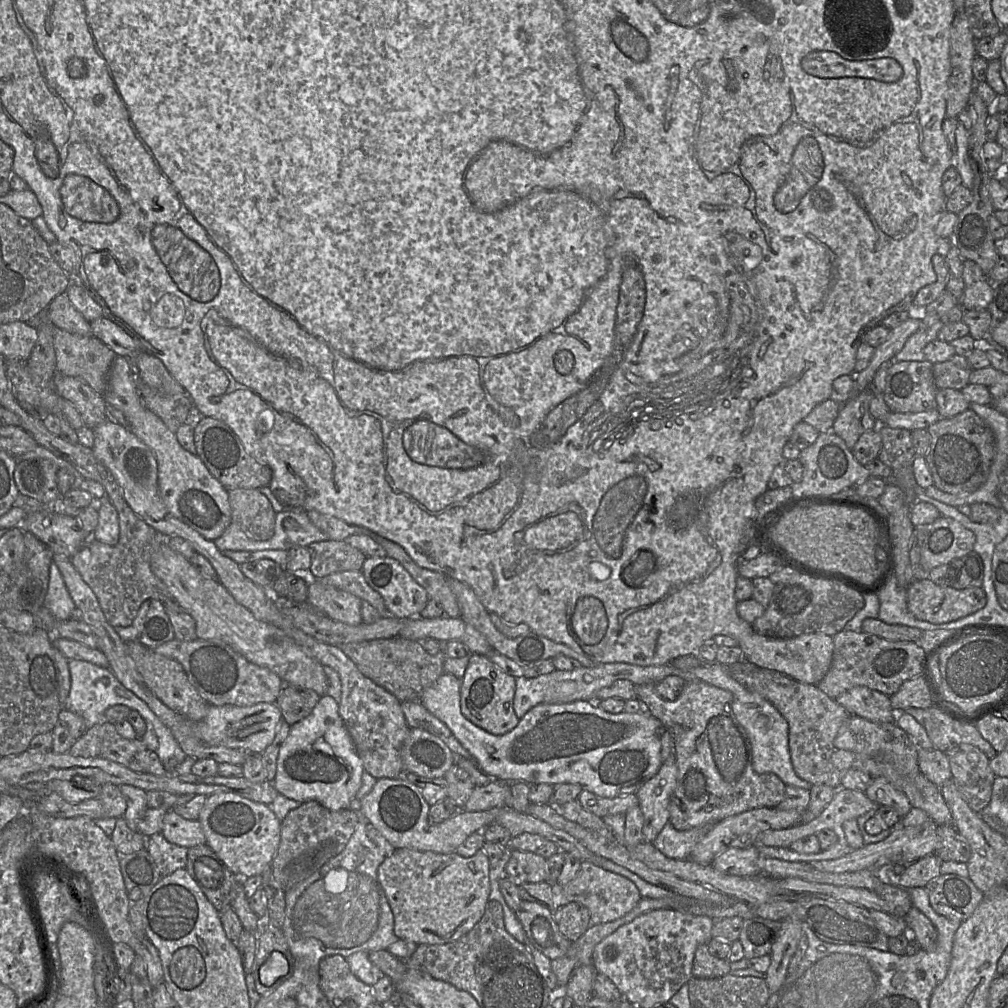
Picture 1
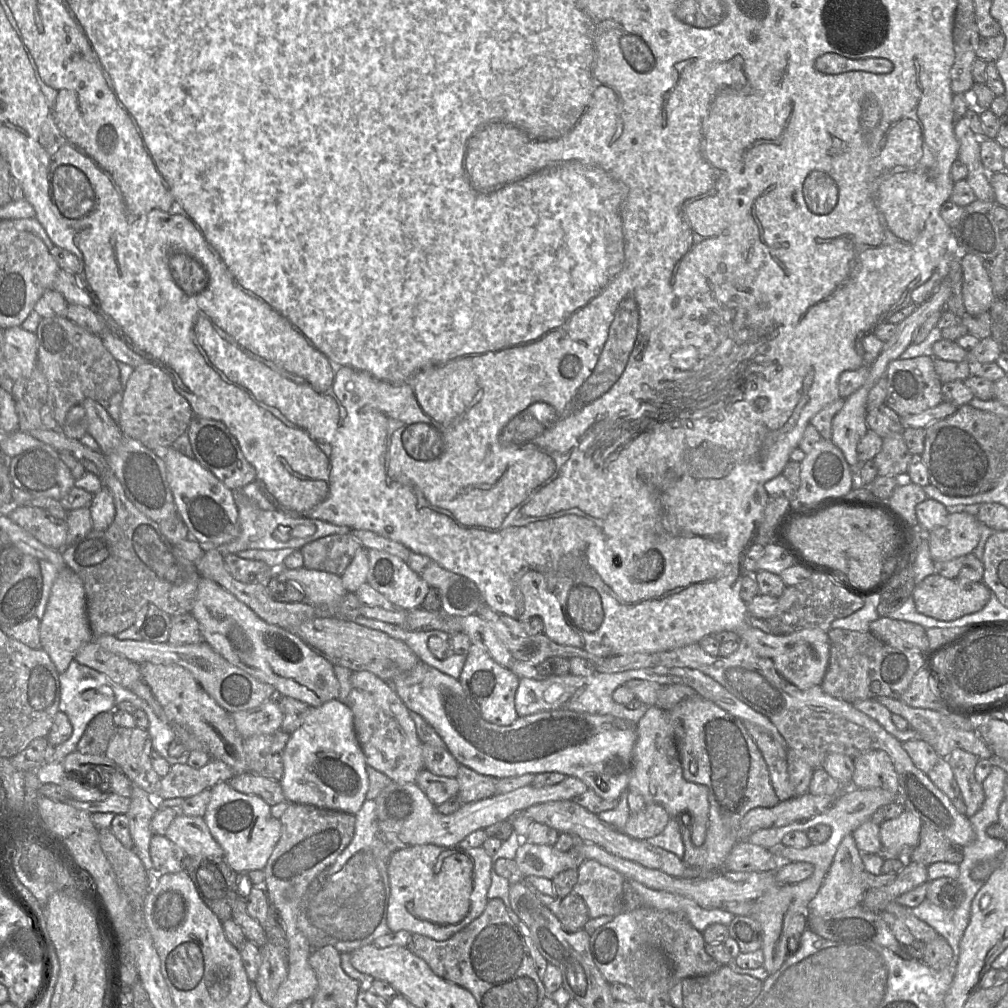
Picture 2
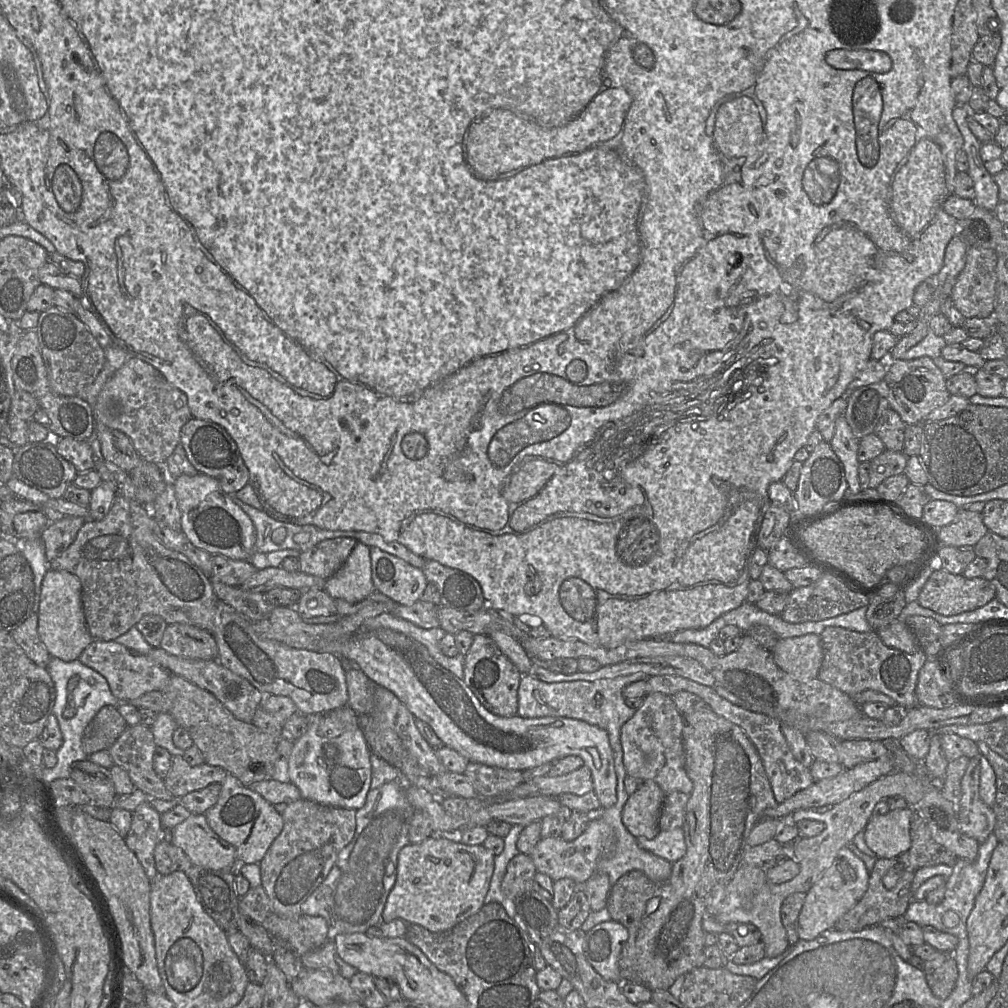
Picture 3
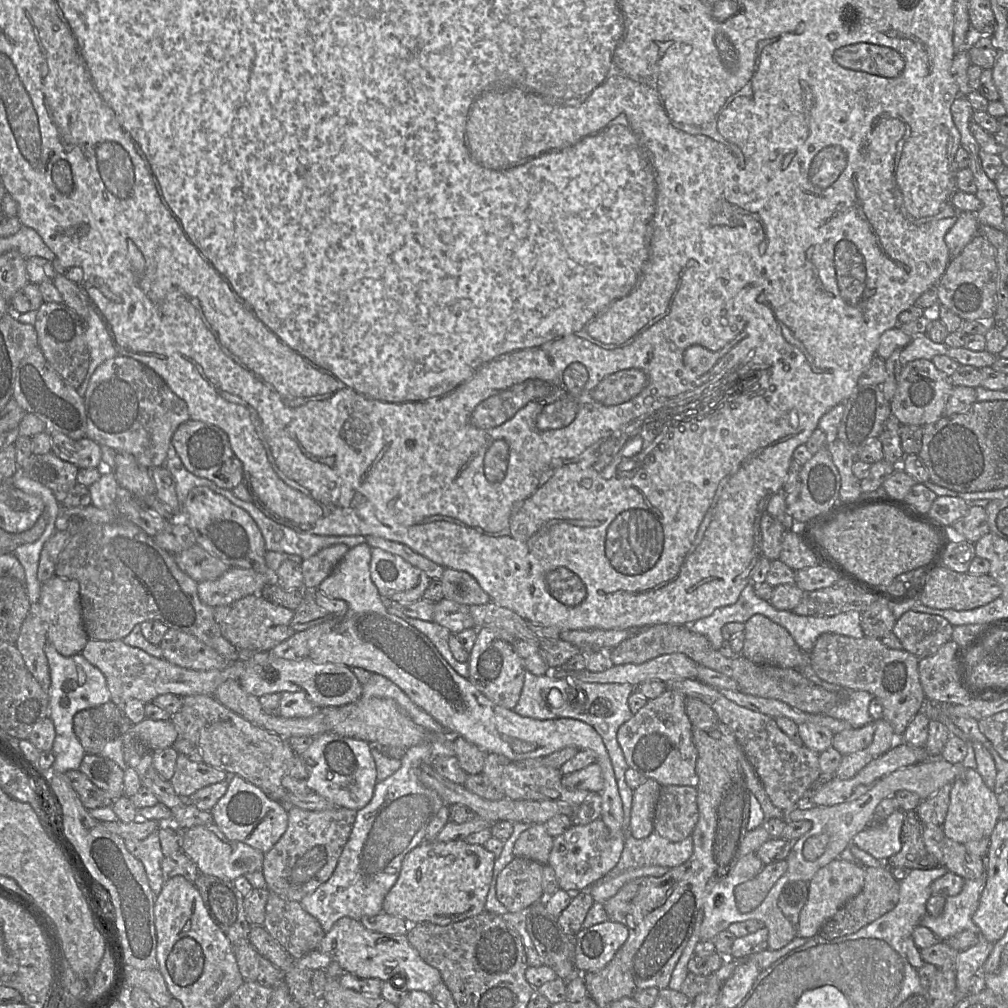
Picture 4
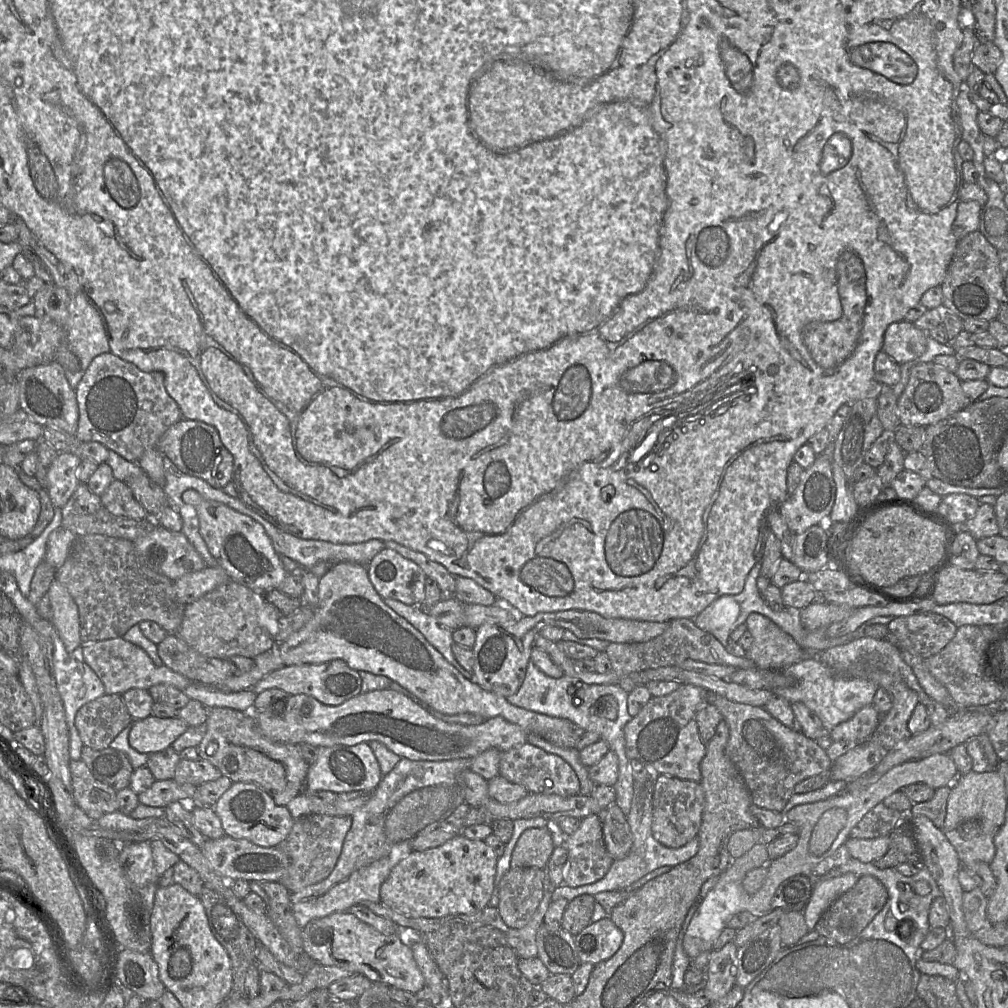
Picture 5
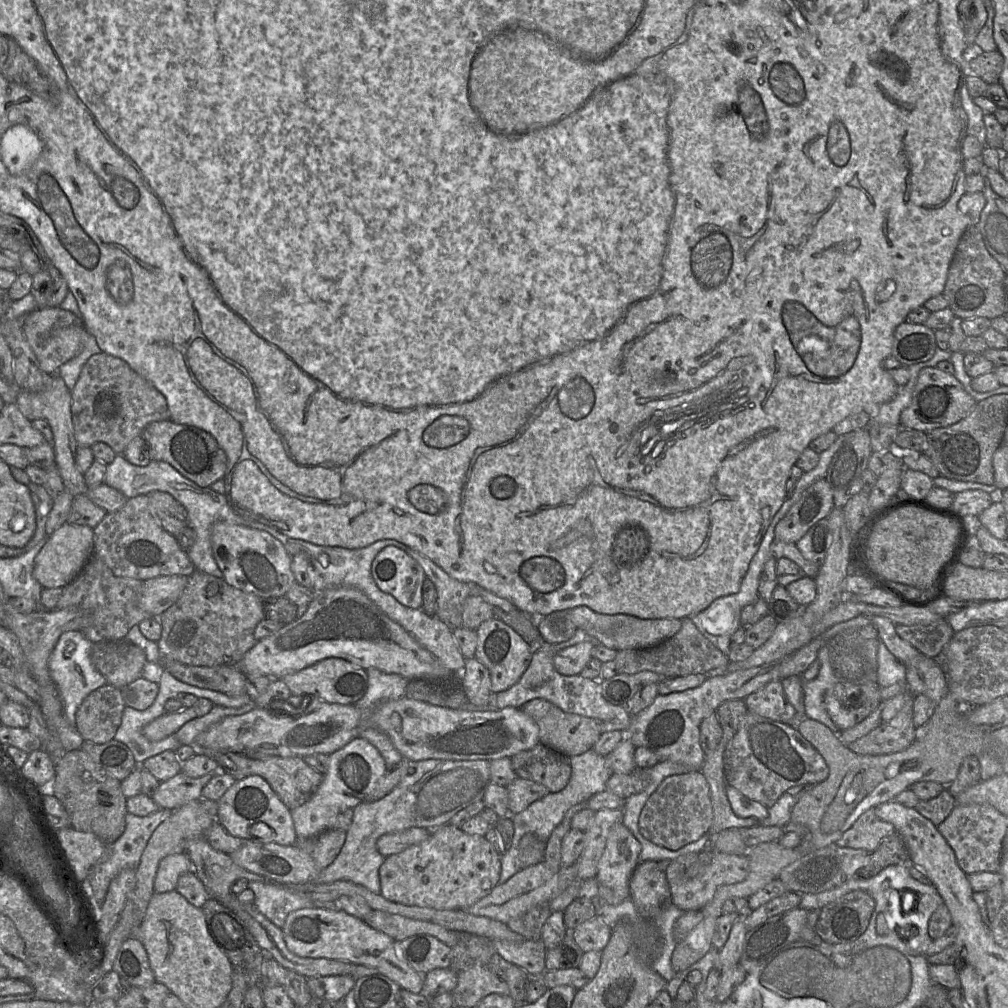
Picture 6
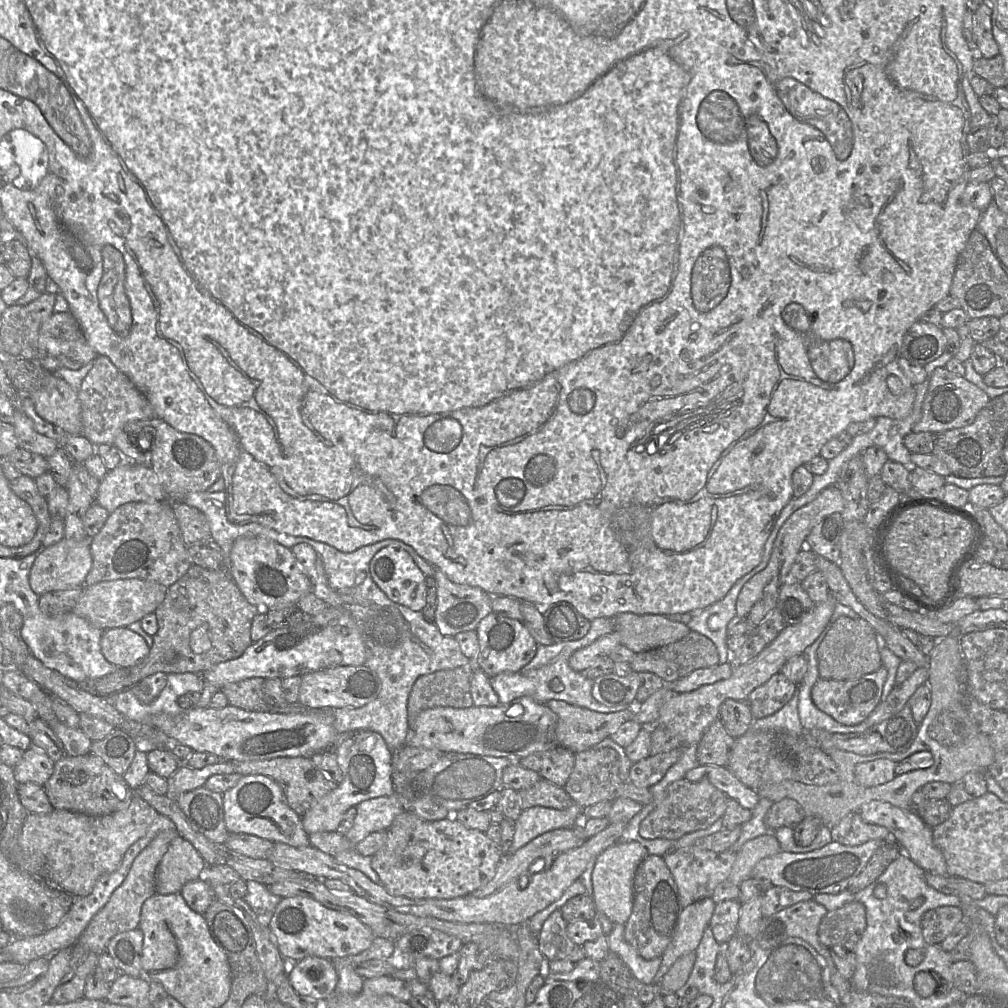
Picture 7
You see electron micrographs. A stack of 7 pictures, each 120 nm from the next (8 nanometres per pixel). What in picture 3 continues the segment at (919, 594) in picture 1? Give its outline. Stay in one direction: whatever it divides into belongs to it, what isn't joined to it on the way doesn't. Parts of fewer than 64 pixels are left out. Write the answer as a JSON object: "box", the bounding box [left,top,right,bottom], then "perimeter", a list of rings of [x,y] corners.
{"box":[918,567,996,616],"perimeter":[[[936,567],[918,596],[918,603],[943,616],[984,606],[996,597],[994,585],[984,577],[968,579]]]}

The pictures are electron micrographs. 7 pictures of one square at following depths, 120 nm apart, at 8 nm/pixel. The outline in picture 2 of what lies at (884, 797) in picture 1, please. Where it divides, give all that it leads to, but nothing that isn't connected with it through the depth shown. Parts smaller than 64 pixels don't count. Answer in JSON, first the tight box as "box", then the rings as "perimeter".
{"box":[849,750,898,794],"perimeter":[[[871,750],[853,759],[854,773],[849,786],[859,789],[882,788],[898,794],[898,777],[889,755]]]}

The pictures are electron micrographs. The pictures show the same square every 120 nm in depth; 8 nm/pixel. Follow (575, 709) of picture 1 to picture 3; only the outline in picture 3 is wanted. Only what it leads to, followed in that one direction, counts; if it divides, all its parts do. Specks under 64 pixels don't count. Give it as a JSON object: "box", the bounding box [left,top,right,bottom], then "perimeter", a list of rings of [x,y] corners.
{"box":[341,629,617,809],"perimeter":[[[360,629],[342,642],[341,657],[353,662],[374,683],[391,691],[414,715],[428,724],[445,746],[457,751],[469,762],[484,764],[508,770],[525,771],[546,763],[552,763],[566,756],[579,756],[590,769],[593,791],[602,809],[613,806],[617,801],[617,775],[613,751],[608,733],[598,726],[585,721],[566,717],[522,718],[517,715],[501,717],[489,712],[478,700],[463,679],[457,678],[441,666],[428,649],[415,639],[392,629],[375,631]]]}

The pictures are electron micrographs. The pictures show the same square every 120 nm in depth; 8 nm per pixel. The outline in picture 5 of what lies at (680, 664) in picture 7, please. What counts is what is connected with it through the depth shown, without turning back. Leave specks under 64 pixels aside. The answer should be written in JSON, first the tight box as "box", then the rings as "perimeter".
{"box":[605,618,756,677],"perimeter":[[[680,618],[669,622],[668,628],[659,636],[640,643],[610,643],[605,650],[612,664],[612,669],[620,677],[642,670],[678,666],[687,659],[707,664],[729,665],[738,669],[756,668],[749,658],[729,654],[725,647],[710,633],[698,628],[692,619]]]}

